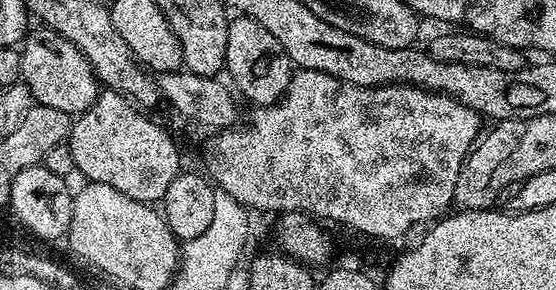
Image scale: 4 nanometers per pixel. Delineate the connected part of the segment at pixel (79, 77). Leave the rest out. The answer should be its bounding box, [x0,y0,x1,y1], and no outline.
[19,29,100,117]

